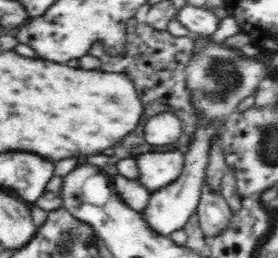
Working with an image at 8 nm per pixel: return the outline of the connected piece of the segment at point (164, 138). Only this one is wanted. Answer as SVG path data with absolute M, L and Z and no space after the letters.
M159 113L143 125L143 138L151 145L169 145L181 137L181 120L173 113Z

